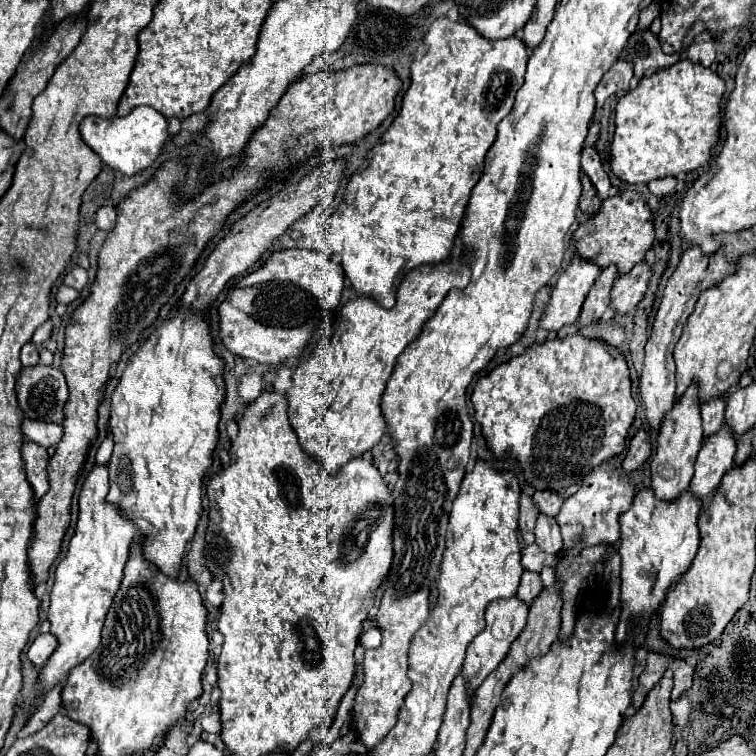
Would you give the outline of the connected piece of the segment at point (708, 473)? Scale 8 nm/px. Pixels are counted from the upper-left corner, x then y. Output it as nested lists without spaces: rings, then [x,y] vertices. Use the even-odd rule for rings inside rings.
[[[721,427],[719,433],[705,439],[695,461],[695,475],[691,479],[689,491],[697,499],[713,495],[721,485],[721,477],[729,469],[733,469],[735,465],[733,457],[735,457],[735,437],[733,433],[729,433],[729,429]]]

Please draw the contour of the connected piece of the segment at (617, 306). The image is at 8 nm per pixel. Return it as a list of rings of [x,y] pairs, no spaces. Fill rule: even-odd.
[[[643,261],[633,267],[625,277],[619,277],[611,289],[611,309],[617,315],[625,315],[637,309],[637,303],[647,291],[651,279],[651,267]]]

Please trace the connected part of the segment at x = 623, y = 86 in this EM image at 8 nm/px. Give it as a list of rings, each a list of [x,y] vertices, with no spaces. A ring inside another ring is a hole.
[[[619,55],[615,59],[615,63],[611,65],[611,69],[603,75],[603,79],[599,81],[597,89],[595,89],[596,110],[592,117],[591,124],[600,119],[600,111],[603,101],[613,95],[613,93],[621,93],[621,91],[629,91],[631,89],[631,79],[633,79],[633,65],[629,61],[625,61],[623,55]]]

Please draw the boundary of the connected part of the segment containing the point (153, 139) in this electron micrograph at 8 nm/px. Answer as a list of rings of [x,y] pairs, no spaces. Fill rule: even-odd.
[[[137,107],[125,117],[85,117],[79,125],[79,131],[83,141],[101,157],[105,165],[125,175],[135,175],[149,167],[159,157],[159,151],[163,149],[163,143],[169,137],[165,117],[149,107]]]

